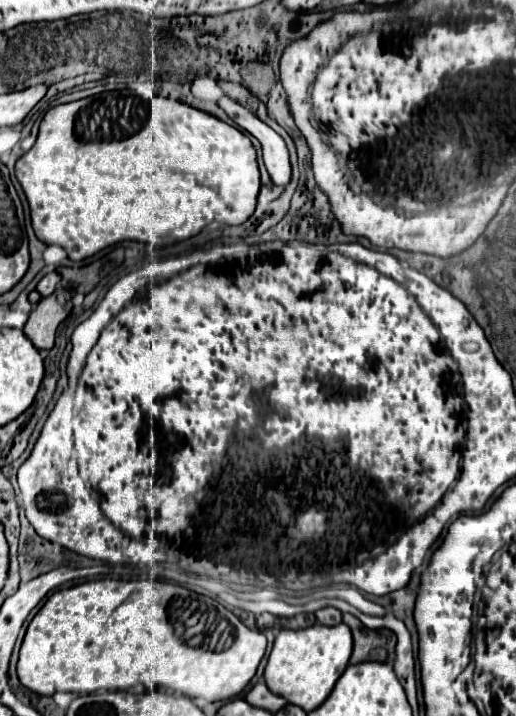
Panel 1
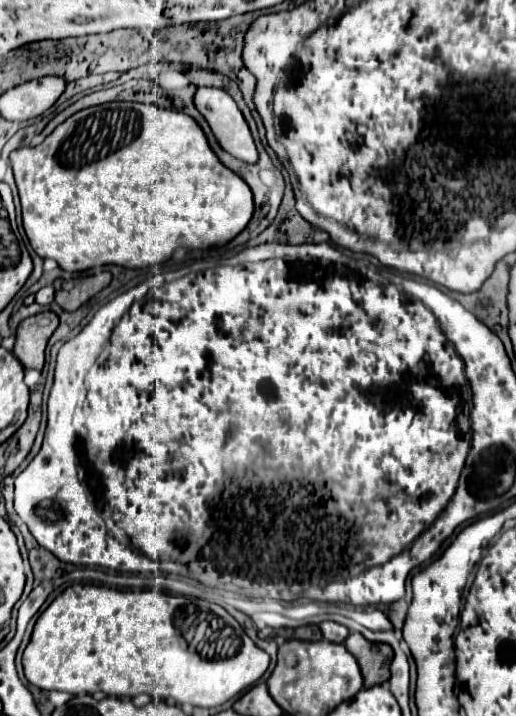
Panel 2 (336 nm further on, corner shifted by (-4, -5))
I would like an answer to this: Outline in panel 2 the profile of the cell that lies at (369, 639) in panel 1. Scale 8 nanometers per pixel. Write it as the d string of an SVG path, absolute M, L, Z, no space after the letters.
M359 632L349 634L345 640L345 648L357 658L359 668L363 672L365 688L371 688L375 684L385 684L391 676L391 658L393 648L389 644L381 642L369 642Z

